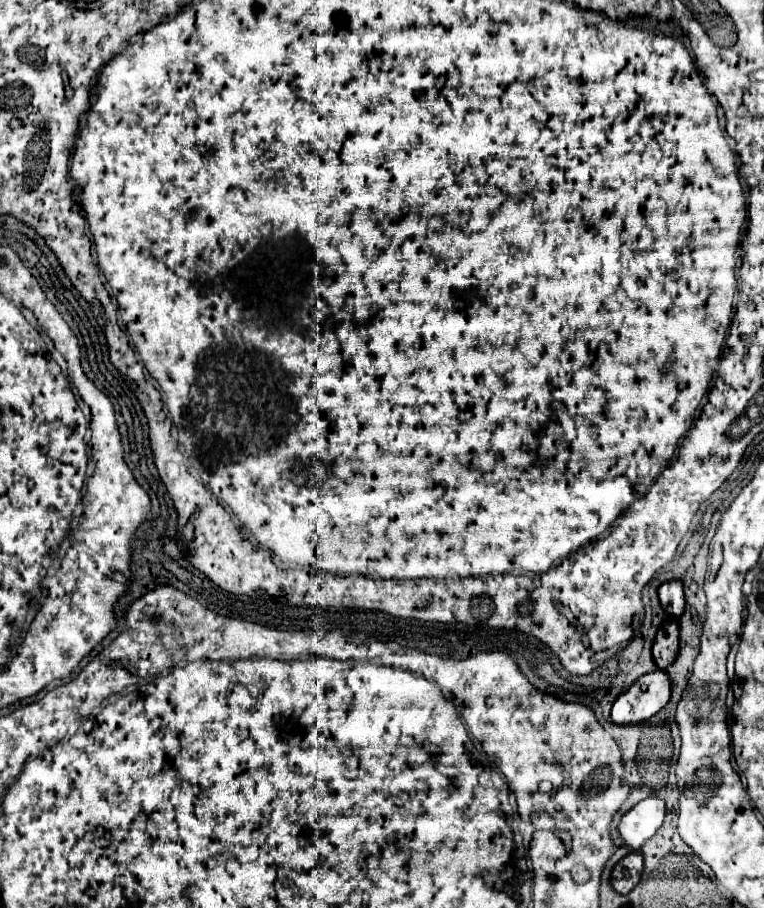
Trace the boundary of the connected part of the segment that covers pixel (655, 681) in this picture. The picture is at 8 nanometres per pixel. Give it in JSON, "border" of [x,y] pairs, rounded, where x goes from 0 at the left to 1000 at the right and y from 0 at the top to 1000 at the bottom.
{"border":[[[856,737],[838,743],[801,776],[804,796],[832,796],[859,787],[877,770],[880,748],[874,739]]]}

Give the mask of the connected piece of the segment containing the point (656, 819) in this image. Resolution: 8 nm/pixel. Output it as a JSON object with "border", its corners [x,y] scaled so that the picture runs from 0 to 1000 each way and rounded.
{"border":[[[848,876],[814,900],[809,909],[812,922],[825,935],[835,937],[843,931],[843,926],[848,926],[861,915],[861,911],[869,904],[869,895],[872,882],[861,876]]]}

